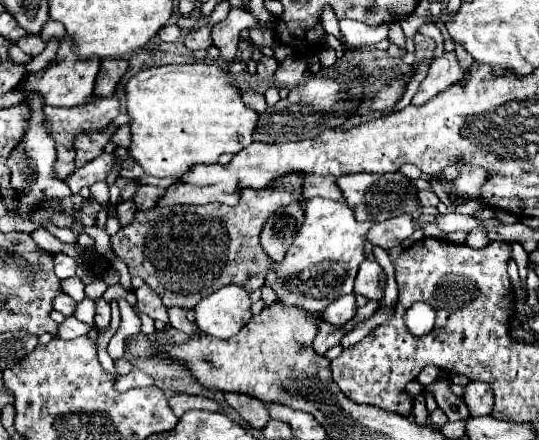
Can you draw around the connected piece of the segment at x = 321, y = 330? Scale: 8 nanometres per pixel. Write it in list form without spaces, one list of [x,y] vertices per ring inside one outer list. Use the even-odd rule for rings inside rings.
[[[318,320],[316,326],[318,326],[318,334],[316,334],[316,338],[312,340],[312,346],[314,346],[316,354],[324,354],[328,348],[340,344],[342,336],[344,336],[348,330],[352,330],[354,322],[348,324],[348,328],[340,328],[340,332],[336,332],[336,328],[332,328],[332,324],[328,324],[328,322],[324,322],[324,320]]]

